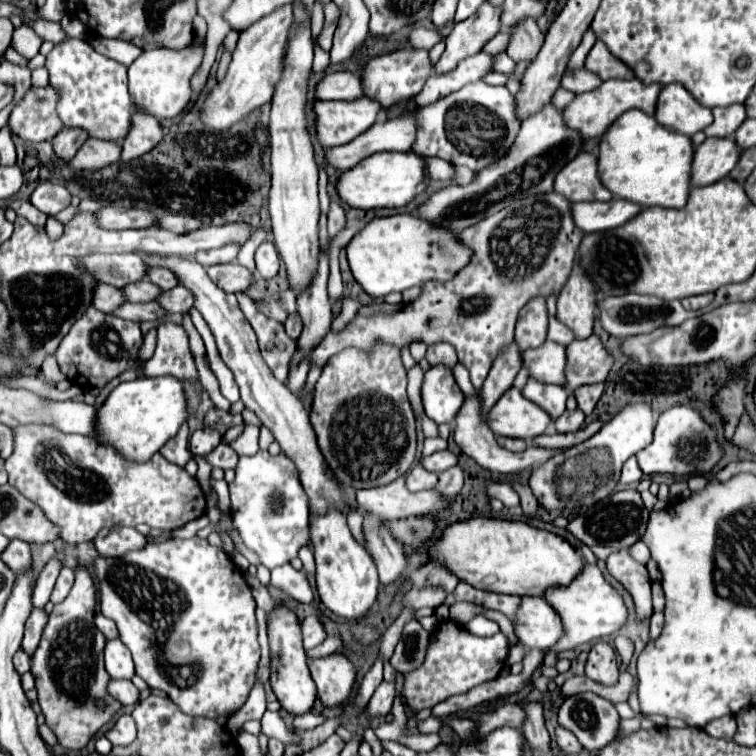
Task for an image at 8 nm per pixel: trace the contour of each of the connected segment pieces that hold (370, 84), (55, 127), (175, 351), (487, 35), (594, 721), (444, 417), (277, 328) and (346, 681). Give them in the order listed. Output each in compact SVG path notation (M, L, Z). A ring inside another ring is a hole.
M414 47L374 57L362 71L364 87L368 87L368 97L376 99L378 103L384 103L384 109L394 103L416 97L422 91L424 83L428 81L428 75L432 75L432 61L428 57L428 51Z
M30 87L22 103L14 107L8 123L24 141L50 141L52 135L62 129L56 115L56 91L52 91L52 87Z
M160 323L156 351L142 367L142 375L174 375L178 379L196 379L194 357L188 347L188 335L180 325Z
M488 3L462 23L456 23L454 31L446 39L446 51L434 65L436 75L444 75L456 69L456 65L482 51L482 47L500 31L500 11L492 11Z
M580 693L564 699L558 723L572 731L586 751L596 751L614 739L620 717L610 701L594 693Z
M444 365L430 367L424 375L424 385L422 385L422 401L426 415L442 425L442 423L454 423L462 403L464 403L464 393L456 385L452 371Z
M240 293L236 297L240 303L240 309L244 311L246 319L250 321L250 325L258 335L258 345L264 361L272 369L274 377L284 381L284 375L288 373L288 363L294 351L298 349L298 341L288 337L280 323L272 323L272 319L264 319L264 315L260 315L260 311L254 309L254 301L246 297L246 293Z
M328 655L322 659L308 661L312 679L318 687L318 697L326 707L340 705L354 683L354 665L344 655Z

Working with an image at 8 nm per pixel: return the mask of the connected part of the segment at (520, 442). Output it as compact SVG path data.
M496 437L496 441L500 443L500 447L508 449L508 451L524 451L524 449L526 449L526 441L524 441L524 439L512 439L512 437Z

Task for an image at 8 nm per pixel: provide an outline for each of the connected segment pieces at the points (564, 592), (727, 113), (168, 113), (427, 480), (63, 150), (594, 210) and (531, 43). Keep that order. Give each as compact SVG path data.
M582 545L581 550L588 563L588 567L584 567L584 575L580 575L580 579L574 579L568 587L556 587L556 591L548 591L548 599L546 599L552 607L556 607L556 611L560 611L564 619L564 627L566 627L564 645L560 641L560 645L552 649L556 653L562 649L572 649L586 641L594 641L598 637L614 635L628 621L628 607L622 595L604 579L604 575L596 567L596 557L590 548Z
M714 107L714 123L704 129L706 137L730 137L746 119L746 107Z
M154 49L154 51L144 51L128 67L130 95L132 95L134 105L138 109L142 109L146 115L156 117L158 121L176 117L188 105L188 101L192 97L190 79L196 73L196 69L200 67L202 55L204 55L202 49L182 49L182 51Z
M414 467L408 477L406 477L406 487L410 491L424 491L424 489L432 489L438 481L436 473L428 473L424 467Z
M62 129L50 143L52 143L52 149L54 149L56 157L62 159L64 163L68 163L76 155L78 147L84 143L84 135L80 135L80 131Z
M612 199L606 203L572 203L572 215L576 219L576 227L584 233L598 233L626 225L632 221L644 207L626 199Z
M526 19L524 23L520 23L520 27L514 27L510 31L510 45L508 45L508 55L520 63L532 63L540 51L544 43L544 33L538 29L534 19Z

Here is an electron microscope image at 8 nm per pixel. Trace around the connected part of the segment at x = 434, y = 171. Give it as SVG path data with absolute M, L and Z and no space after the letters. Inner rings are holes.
M426 159L428 161L428 171L432 175L432 179L438 179L438 181L446 181L446 183L454 183L456 179L456 169L452 163L446 163L444 159Z

